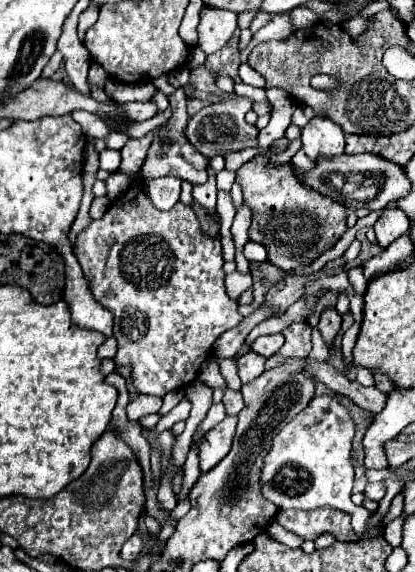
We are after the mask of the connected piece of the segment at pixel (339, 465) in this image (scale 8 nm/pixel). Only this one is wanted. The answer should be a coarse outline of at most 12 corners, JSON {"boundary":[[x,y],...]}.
{"boundary":[[316,396],[272,440],[260,492],[280,510],[332,506],[362,534],[354,422]]}

